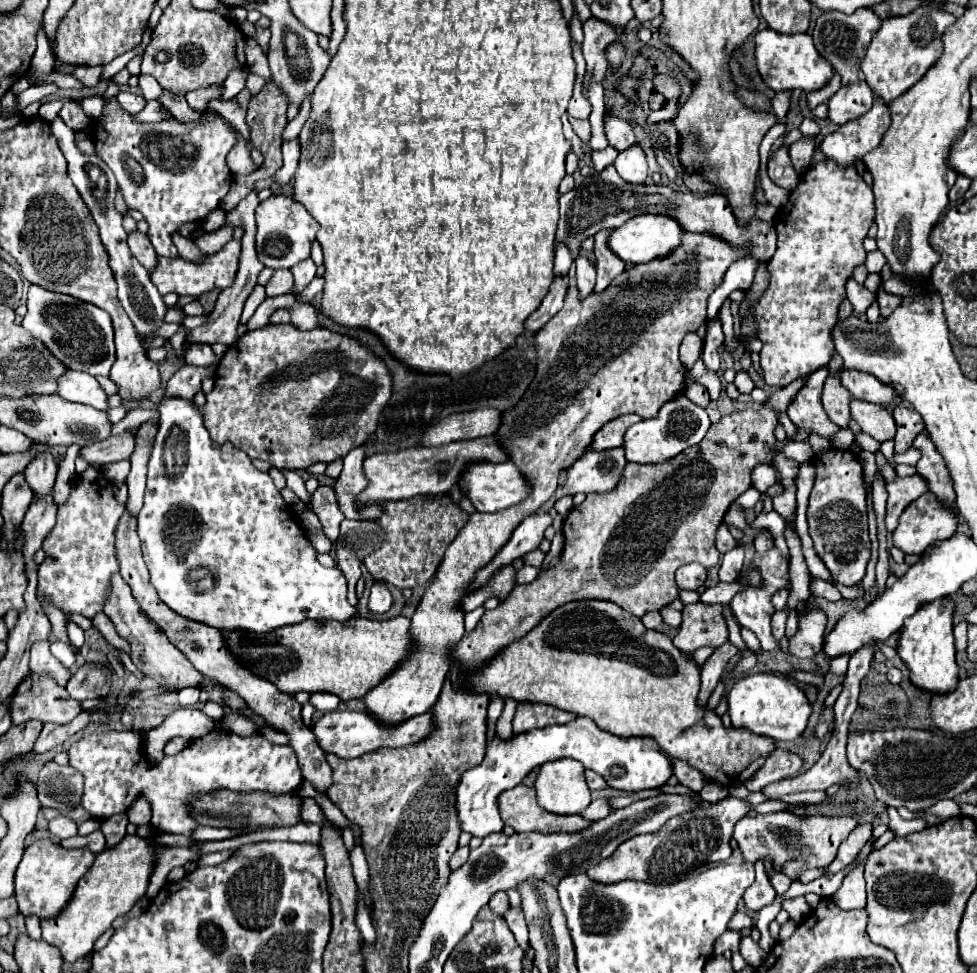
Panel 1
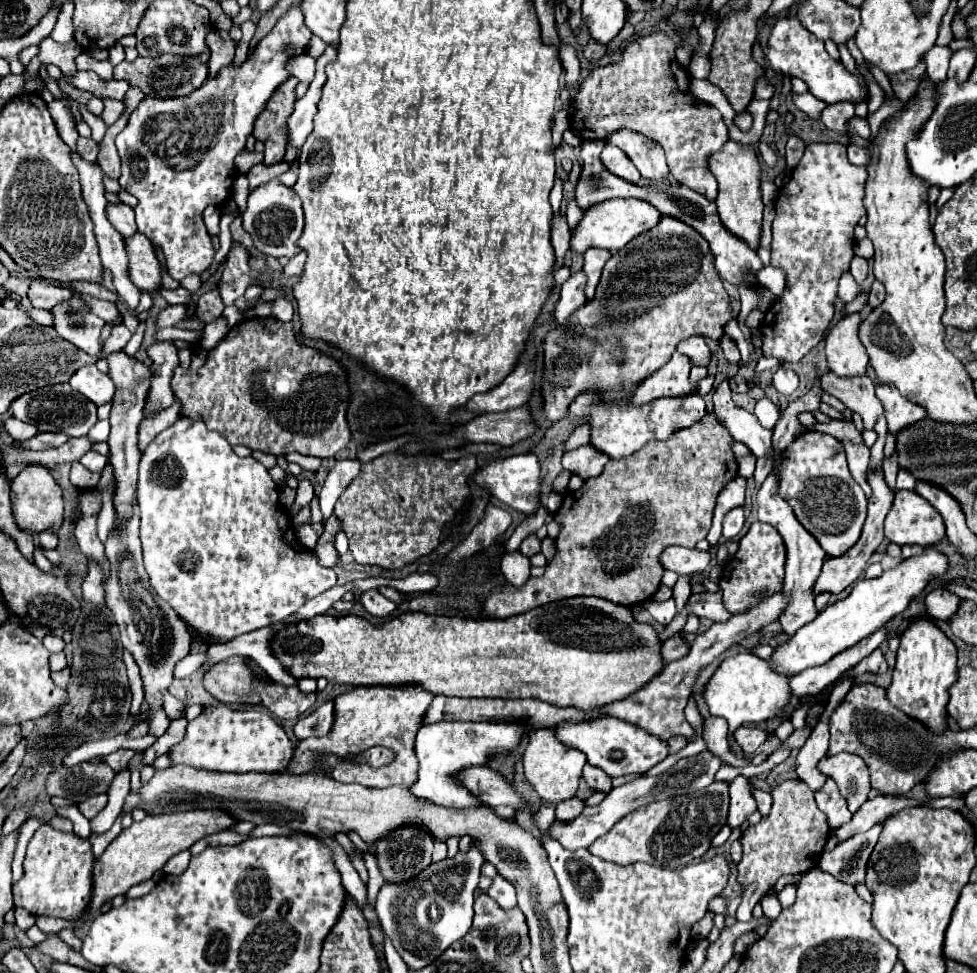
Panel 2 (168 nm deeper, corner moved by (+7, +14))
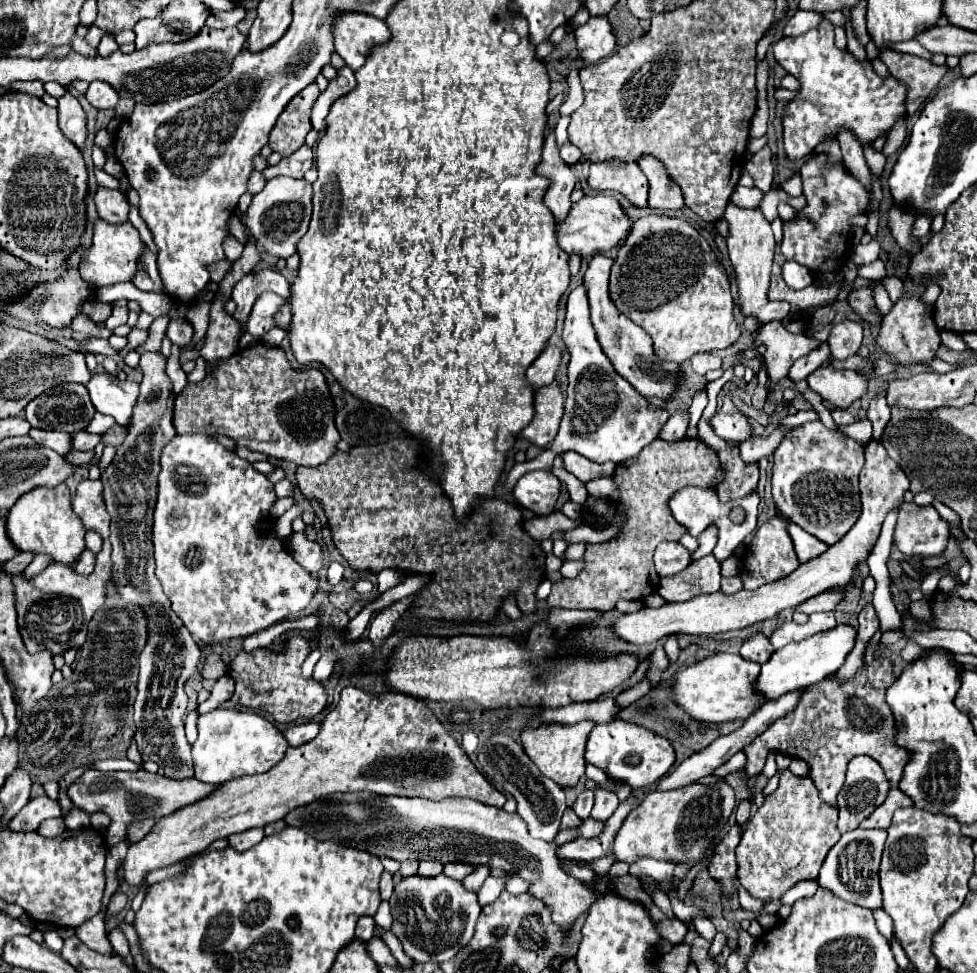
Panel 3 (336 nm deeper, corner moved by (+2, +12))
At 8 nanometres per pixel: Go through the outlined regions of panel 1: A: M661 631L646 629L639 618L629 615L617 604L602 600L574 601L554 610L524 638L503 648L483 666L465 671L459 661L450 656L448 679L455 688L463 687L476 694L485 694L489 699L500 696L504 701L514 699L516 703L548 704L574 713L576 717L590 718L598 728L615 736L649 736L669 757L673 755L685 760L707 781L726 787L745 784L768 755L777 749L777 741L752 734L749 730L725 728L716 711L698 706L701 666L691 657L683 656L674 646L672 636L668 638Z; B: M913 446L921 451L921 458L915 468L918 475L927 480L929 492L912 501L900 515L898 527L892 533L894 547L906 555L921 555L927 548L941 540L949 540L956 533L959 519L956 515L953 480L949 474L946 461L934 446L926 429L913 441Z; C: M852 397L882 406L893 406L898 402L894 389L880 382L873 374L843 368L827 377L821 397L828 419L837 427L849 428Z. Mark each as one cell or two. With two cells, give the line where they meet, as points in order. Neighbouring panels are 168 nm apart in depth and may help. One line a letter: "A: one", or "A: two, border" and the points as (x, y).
A: one
B: two, border (929, 490), (944, 506), (955, 512)
C: two, border (840, 372), (839, 381), (853, 396)

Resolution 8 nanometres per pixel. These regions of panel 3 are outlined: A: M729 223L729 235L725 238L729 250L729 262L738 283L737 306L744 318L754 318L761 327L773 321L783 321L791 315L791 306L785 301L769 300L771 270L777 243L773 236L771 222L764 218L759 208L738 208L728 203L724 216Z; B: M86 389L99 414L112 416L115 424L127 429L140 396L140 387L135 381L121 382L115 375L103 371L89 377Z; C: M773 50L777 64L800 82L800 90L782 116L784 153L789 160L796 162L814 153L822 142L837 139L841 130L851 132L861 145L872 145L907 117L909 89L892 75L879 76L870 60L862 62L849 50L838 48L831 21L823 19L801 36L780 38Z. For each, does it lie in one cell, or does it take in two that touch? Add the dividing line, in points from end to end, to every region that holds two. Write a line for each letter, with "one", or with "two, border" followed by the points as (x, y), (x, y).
A: one
B: one
C: one

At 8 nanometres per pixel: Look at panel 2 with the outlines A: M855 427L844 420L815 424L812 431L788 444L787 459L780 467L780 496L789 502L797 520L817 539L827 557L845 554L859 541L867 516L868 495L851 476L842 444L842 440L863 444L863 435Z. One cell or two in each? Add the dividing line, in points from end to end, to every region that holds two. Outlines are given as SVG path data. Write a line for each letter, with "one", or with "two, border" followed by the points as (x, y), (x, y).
A: two, border (812, 431), (829, 433), (841, 441)

